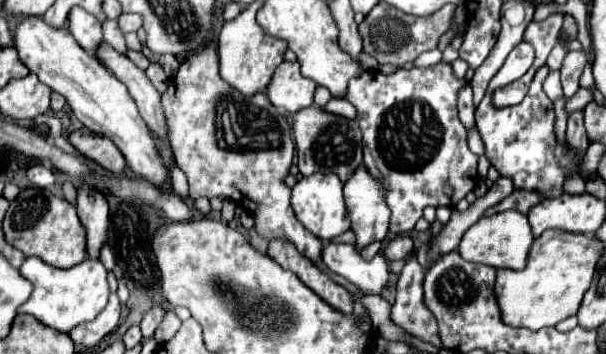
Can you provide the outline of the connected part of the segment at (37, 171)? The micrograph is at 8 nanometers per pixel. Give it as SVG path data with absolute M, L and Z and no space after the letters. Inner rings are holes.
M42 164L30 166L26 174L28 174L28 180L30 180L30 184L32 184L32 186L40 186L40 188L50 188L50 186L52 186L52 184L56 182L52 168L48 168L48 166L42 166Z

